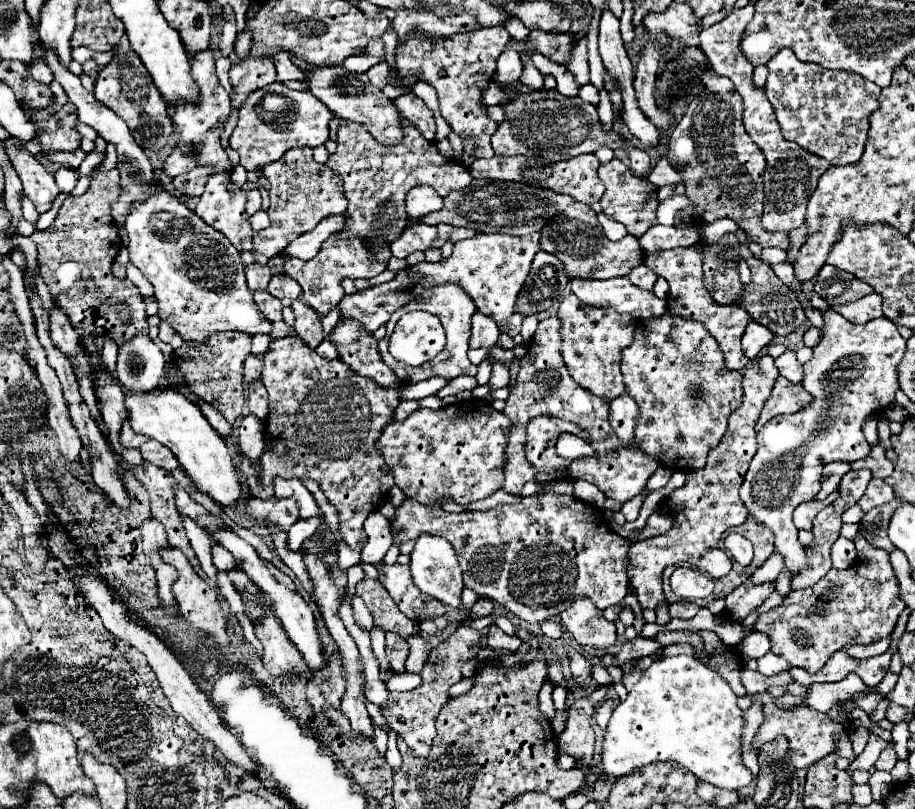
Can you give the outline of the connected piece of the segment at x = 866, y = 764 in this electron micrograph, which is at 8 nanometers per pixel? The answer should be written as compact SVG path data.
M870 734L870 740L868 740L864 752L856 760L852 760L852 764L848 766L846 772L852 774L856 770L868 770L870 766L874 766L874 762L878 760L878 756L880 756L880 752L882 752L884 746L886 746L886 742L882 738L878 738L876 734Z

